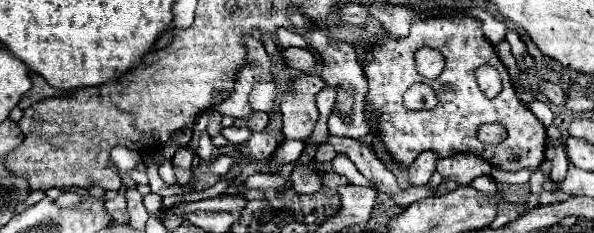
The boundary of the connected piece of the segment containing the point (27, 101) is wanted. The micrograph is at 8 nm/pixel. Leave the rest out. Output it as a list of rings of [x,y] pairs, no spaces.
[[[30,71],[30,81],[32,81],[34,85],[30,87],[30,93],[22,95],[22,101],[18,103],[20,109],[28,109],[32,103],[36,103],[36,101],[40,101],[40,99],[54,97],[54,95],[62,95],[58,89],[54,89],[52,85],[48,85],[46,81],[42,81],[42,77],[40,77],[38,73],[34,73],[34,71]]]

